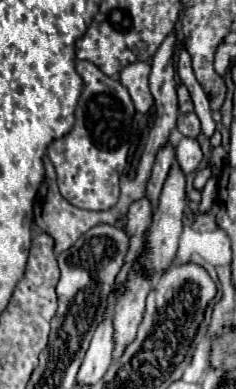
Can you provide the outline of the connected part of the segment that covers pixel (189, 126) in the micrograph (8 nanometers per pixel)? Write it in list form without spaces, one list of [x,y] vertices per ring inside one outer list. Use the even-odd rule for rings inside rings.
[[[194,112],[180,114],[176,128],[180,130],[182,136],[188,136],[188,138],[198,138],[200,136],[200,120],[198,120],[198,116],[194,116]]]

